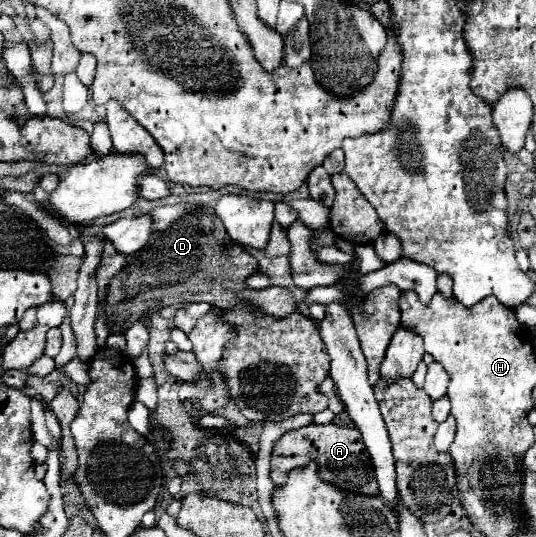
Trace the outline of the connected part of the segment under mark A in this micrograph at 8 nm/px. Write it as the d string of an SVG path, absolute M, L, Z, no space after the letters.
M309 424L305 428L285 432L275 444L271 452L271 480L275 486L285 486L287 474L295 468L303 468L309 462L317 462L319 478L329 482L345 492L379 496L379 484L375 480L373 462L369 452L365 450L361 432L357 428L343 428L335 424Z

